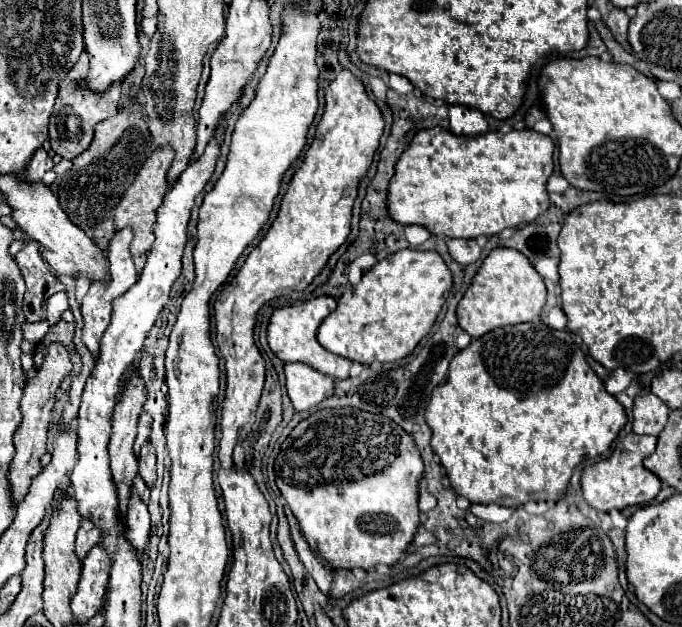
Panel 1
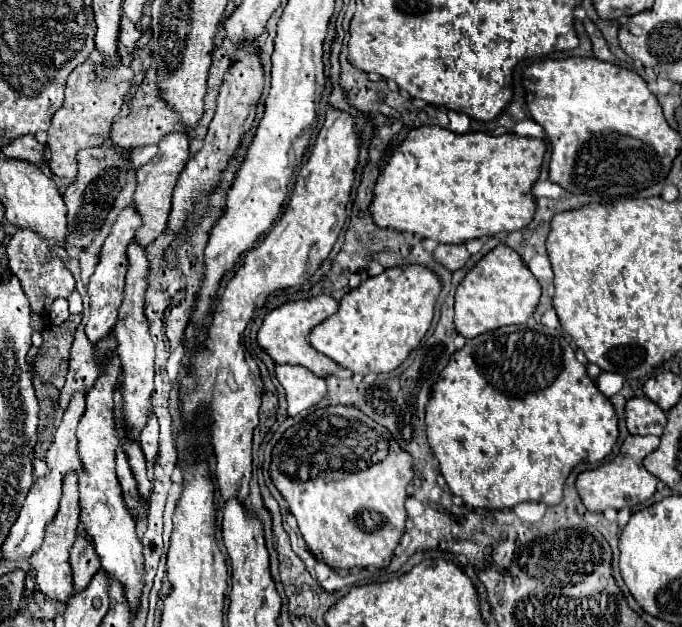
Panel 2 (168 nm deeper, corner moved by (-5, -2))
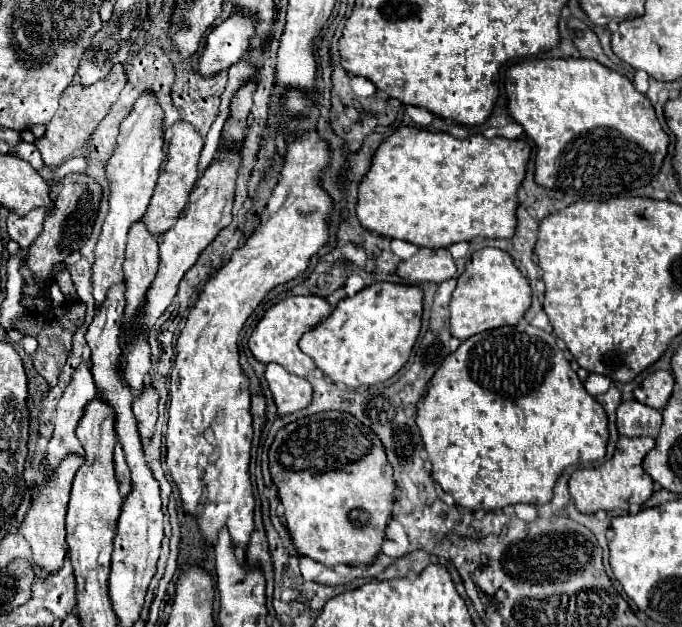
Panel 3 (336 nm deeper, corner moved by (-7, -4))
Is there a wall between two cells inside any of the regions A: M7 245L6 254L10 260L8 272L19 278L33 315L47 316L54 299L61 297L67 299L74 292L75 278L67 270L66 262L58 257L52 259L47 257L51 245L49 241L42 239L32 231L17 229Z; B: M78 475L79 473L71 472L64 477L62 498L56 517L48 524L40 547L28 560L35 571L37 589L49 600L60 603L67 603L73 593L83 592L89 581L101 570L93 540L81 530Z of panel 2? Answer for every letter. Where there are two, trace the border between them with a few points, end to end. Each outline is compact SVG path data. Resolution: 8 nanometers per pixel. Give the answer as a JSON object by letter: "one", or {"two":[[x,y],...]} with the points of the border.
{"A":"one","B":{"two":[[80,528],[69,548],[69,565],[72,573],[73,592]]}}

